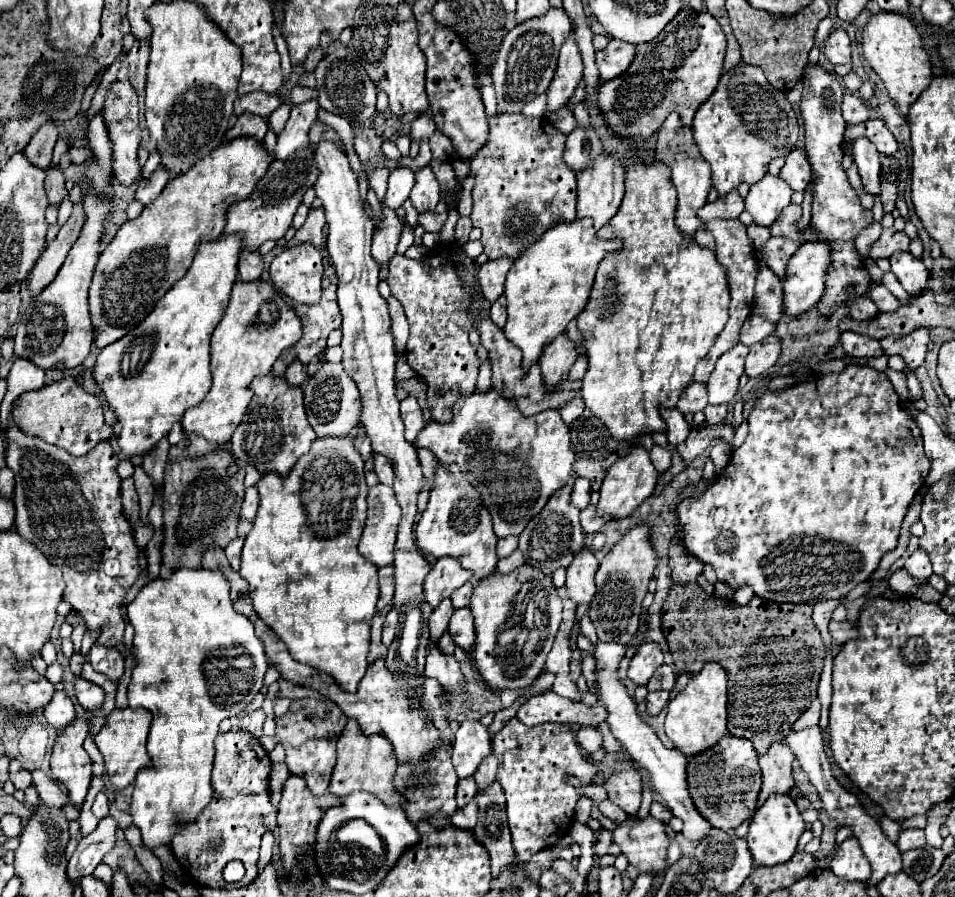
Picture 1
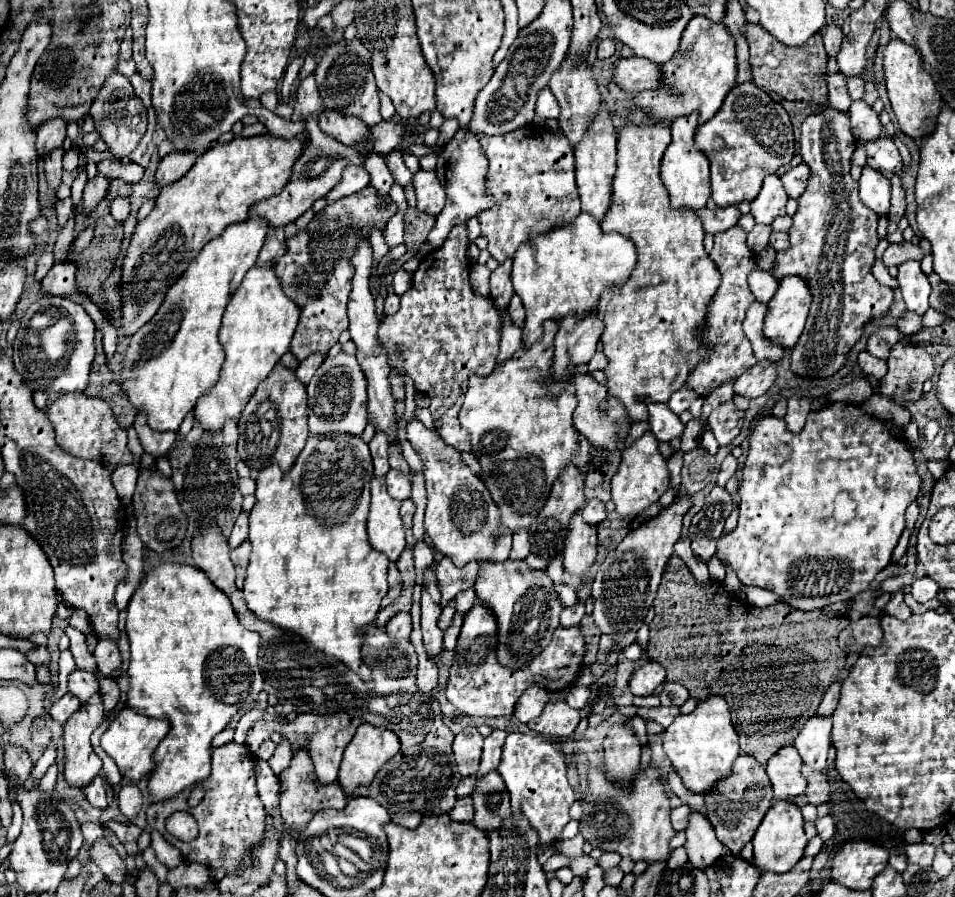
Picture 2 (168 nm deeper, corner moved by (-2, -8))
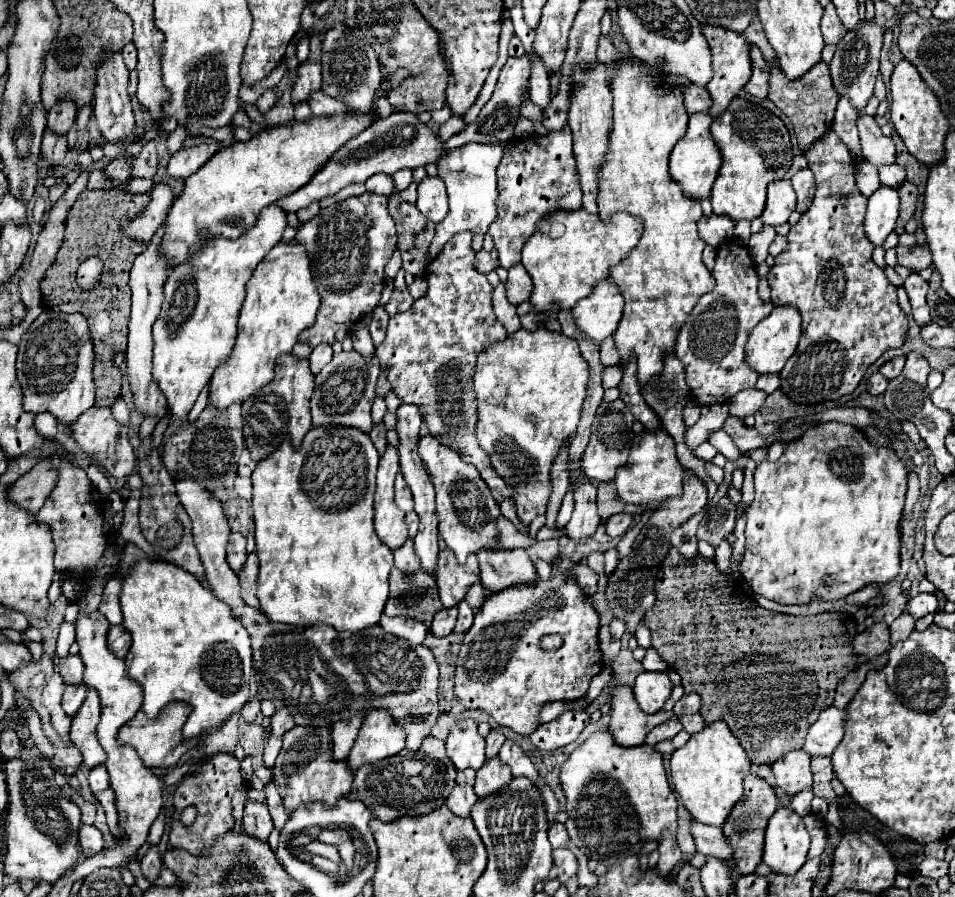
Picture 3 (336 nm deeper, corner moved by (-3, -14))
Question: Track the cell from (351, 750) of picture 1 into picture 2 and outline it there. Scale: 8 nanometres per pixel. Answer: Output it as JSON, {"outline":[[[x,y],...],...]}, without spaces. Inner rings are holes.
{"outline":[[[361,724],[343,754],[339,784],[345,794],[351,794],[357,786],[367,786],[375,778],[375,770],[391,760],[399,752],[399,738],[395,732]]]}

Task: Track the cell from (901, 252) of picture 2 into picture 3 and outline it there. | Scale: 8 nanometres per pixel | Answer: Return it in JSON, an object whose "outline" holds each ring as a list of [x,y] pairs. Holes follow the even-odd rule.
{"outline":[[[898,244],[898,266],[906,266],[914,272],[920,272],[924,268],[928,268],[932,264],[932,256],[928,246],[912,246],[912,248],[904,248]]]}

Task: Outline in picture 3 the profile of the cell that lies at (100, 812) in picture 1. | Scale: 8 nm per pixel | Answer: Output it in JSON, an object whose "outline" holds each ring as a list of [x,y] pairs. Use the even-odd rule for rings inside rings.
{"outline":[[[104,766],[92,768],[92,770],[90,770],[90,776],[88,776],[88,784],[90,784],[90,788],[92,788],[94,794],[96,794],[96,792],[102,792],[102,790],[106,790],[106,788],[110,788],[106,768],[104,768]]]}

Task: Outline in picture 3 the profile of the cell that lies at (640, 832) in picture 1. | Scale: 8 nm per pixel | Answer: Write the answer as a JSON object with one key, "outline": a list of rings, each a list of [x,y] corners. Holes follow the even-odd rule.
{"outline":[[[596,732],[584,744],[580,744],[562,764],[560,782],[566,792],[566,812],[570,816],[566,820],[566,830],[570,834],[570,840],[590,860],[596,860],[598,864],[606,866],[618,864],[620,860],[634,854],[632,844],[646,844],[652,840],[660,842],[662,832],[678,830],[678,818],[676,818],[678,802],[666,780],[662,754],[650,748],[648,744],[622,748],[614,742],[610,732]]]}

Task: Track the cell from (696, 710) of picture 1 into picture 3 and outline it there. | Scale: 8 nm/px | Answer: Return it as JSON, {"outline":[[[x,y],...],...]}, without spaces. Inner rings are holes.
{"outline":[[[718,720],[716,724],[704,726],[700,732],[692,734],[682,748],[674,750],[670,758],[670,776],[682,804],[694,820],[710,826],[722,826],[732,806],[742,798],[742,778],[750,774],[750,766],[752,764],[736,736],[724,720]]]}

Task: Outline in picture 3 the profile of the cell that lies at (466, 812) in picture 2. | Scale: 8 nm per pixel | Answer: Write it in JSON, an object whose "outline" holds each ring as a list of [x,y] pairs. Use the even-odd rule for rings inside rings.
{"outline":[[[454,786],[454,790],[450,792],[450,796],[448,796],[448,800],[446,800],[446,806],[456,814],[456,816],[460,816],[460,818],[468,818],[470,816],[470,810],[472,810],[472,806],[478,802],[478,798],[476,798],[476,794],[474,794],[474,788],[470,786],[466,786],[466,788],[462,788],[462,786]]]}

